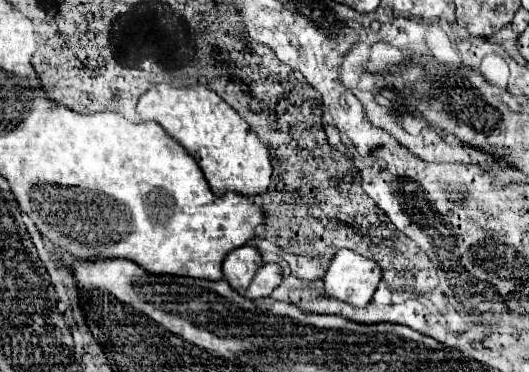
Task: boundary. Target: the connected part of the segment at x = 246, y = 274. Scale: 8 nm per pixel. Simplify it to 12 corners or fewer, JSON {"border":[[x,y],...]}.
{"border":[[246,244],[222,264],[228,284],[242,292],[262,266],[260,252]]}

